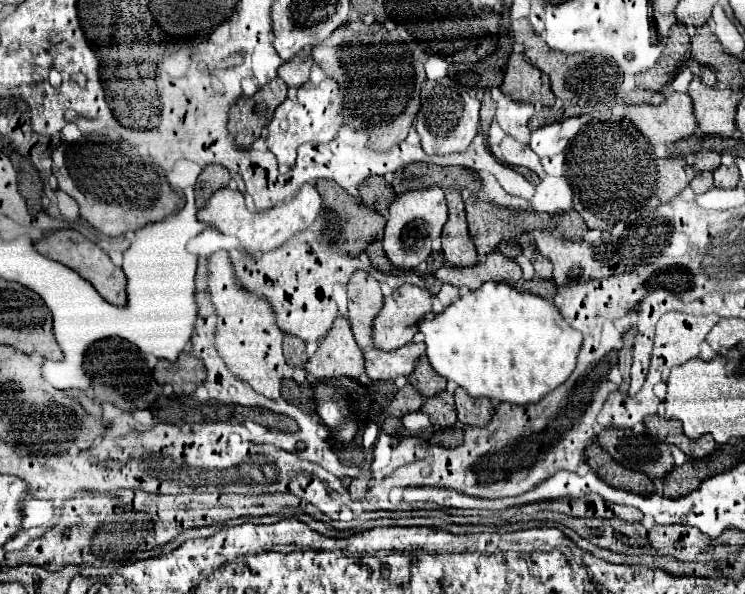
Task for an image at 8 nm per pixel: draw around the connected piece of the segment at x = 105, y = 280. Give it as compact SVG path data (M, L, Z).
M62 229L62 231L52 231L50 235L46 235L44 239L36 241L36 249L44 255L50 257L54 261L60 261L62 265L70 267L72 271L76 271L82 279L86 279L88 283L94 285L94 289L112 305L124 307L126 305L126 277L122 273L118 273L116 265L110 261L110 257L92 241L88 241L82 233L74 231L74 229Z

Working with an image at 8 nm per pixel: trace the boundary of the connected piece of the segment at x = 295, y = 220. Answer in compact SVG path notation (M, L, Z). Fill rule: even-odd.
M310 183L302 185L302 189L296 193L296 197L292 197L292 199L284 201L282 205L278 205L274 209L268 209L264 213L248 211L248 207L244 203L244 195L240 191L232 191L232 189L224 187L224 189L216 191L210 197L210 201L196 215L198 215L198 221L202 221L204 225L220 231L222 235L236 237L240 241L240 247L248 255L258 255L258 253L266 253L266 251L272 251L272 249L280 247L294 233L300 233L306 227L310 227L320 213L320 205L322 205L320 193Z

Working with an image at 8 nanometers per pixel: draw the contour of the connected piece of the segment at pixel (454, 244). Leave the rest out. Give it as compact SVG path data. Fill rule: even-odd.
M446 189L446 201L448 201L448 221L444 223L442 229L442 253L446 261L454 267L476 265L478 255L472 237L468 233L464 201L460 197L460 191Z

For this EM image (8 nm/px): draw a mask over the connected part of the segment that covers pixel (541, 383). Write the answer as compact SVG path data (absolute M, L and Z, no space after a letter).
M486 281L480 289L446 307L444 313L434 319L420 321L420 333L424 335L424 343L428 347L428 361L438 375L466 389L470 397L486 397L514 405L536 403L562 385L572 375L582 347L582 333L572 329L562 319L554 303L532 293L520 293L498 281Z

